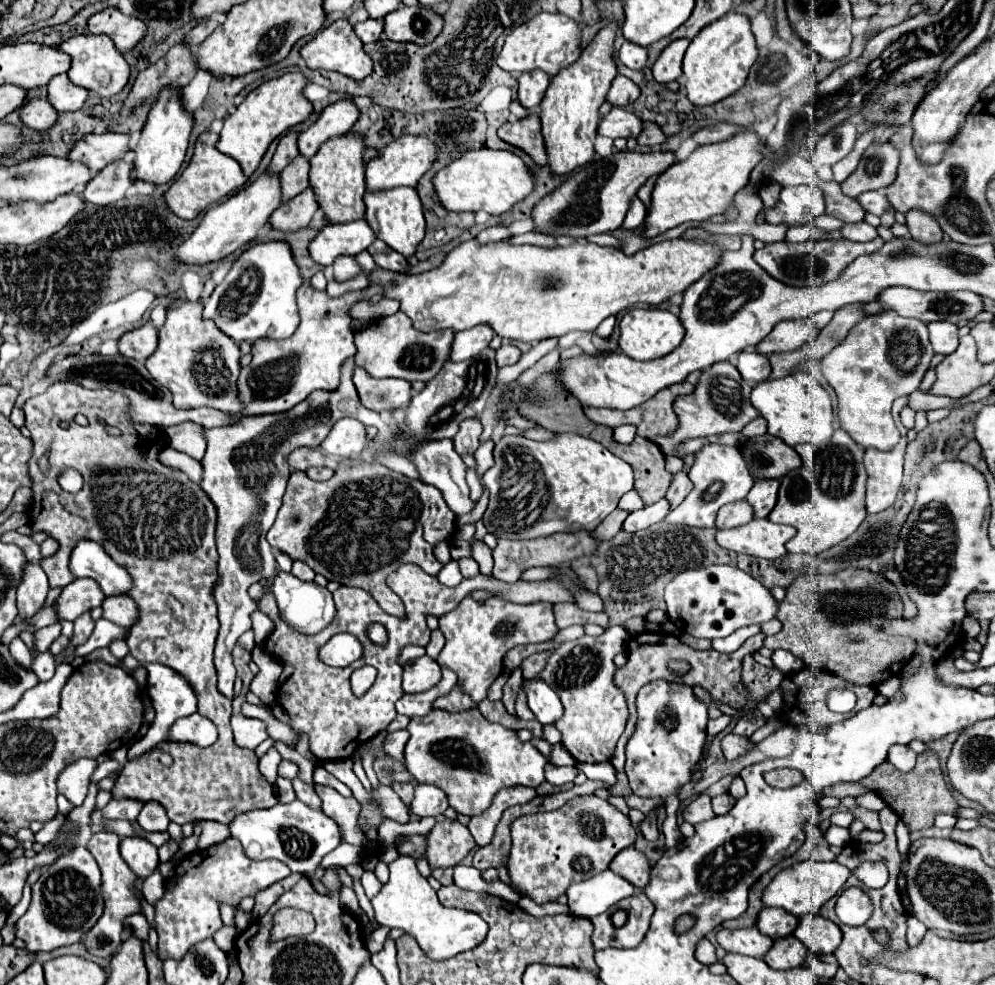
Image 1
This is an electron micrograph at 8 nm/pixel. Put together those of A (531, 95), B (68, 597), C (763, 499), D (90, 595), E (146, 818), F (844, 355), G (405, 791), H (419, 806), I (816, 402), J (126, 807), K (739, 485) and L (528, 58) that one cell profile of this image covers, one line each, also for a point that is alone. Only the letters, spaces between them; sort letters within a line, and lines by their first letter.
A
B D
C
E
F
G
H
I
J
K
L

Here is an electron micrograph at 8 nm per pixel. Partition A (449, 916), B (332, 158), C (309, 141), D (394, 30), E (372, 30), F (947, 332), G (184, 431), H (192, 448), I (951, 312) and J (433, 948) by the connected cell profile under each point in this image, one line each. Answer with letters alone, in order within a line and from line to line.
A J
B
C
D
E
F
G H
I

